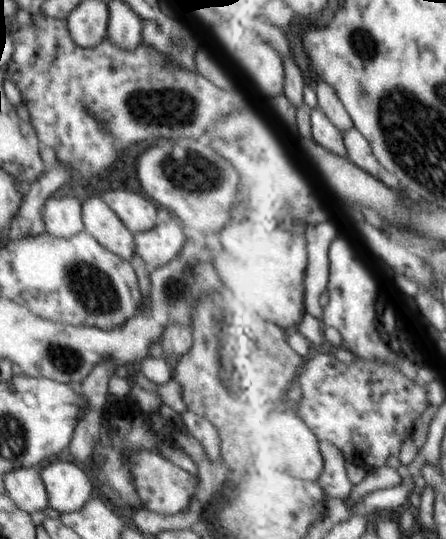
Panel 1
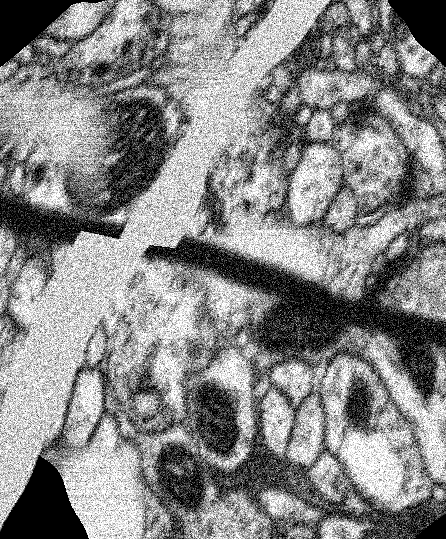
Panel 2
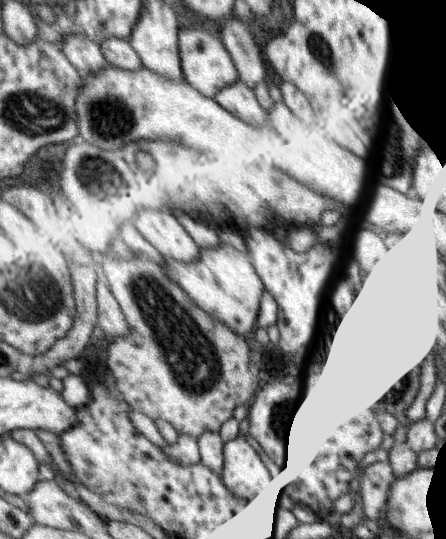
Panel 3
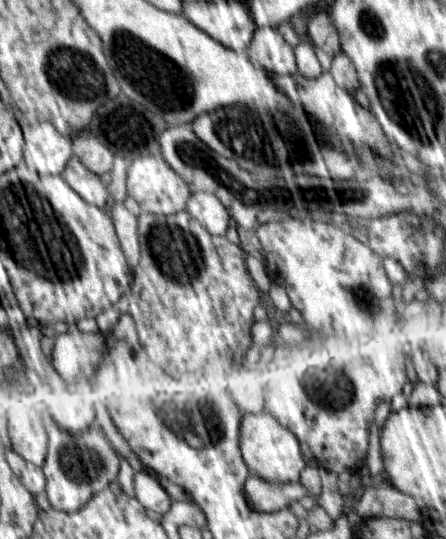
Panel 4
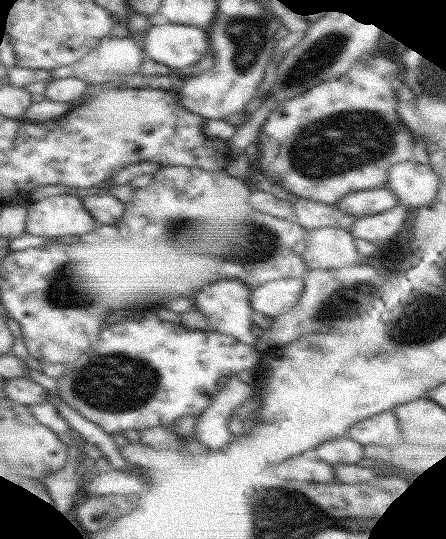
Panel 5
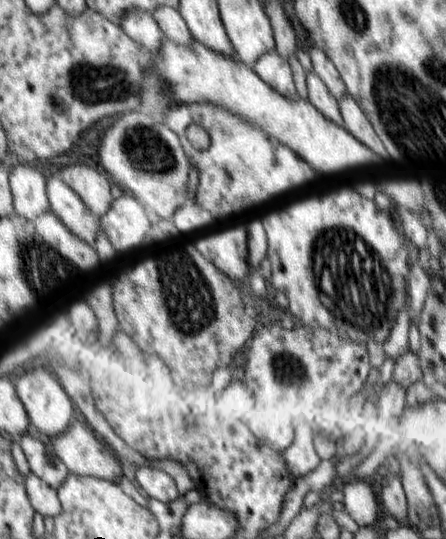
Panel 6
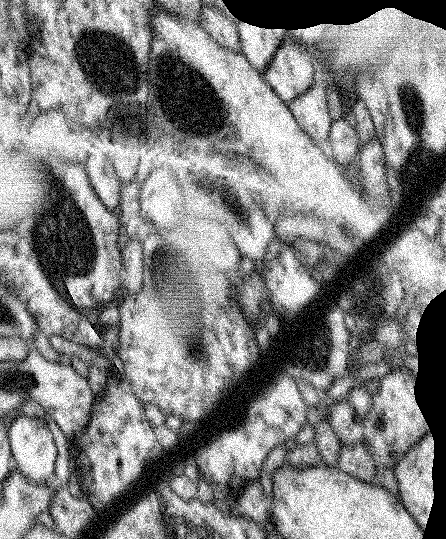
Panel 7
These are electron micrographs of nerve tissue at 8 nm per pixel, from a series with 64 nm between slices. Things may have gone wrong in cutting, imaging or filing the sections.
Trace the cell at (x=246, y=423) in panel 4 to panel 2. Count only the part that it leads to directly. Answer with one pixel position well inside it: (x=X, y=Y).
(x=316, y=176)

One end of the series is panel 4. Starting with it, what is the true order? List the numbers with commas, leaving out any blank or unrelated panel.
4, 7, 5, 3, 6, 1, 2

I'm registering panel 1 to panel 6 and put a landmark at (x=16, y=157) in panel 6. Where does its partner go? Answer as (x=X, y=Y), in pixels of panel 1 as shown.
(x=57, y=182)

